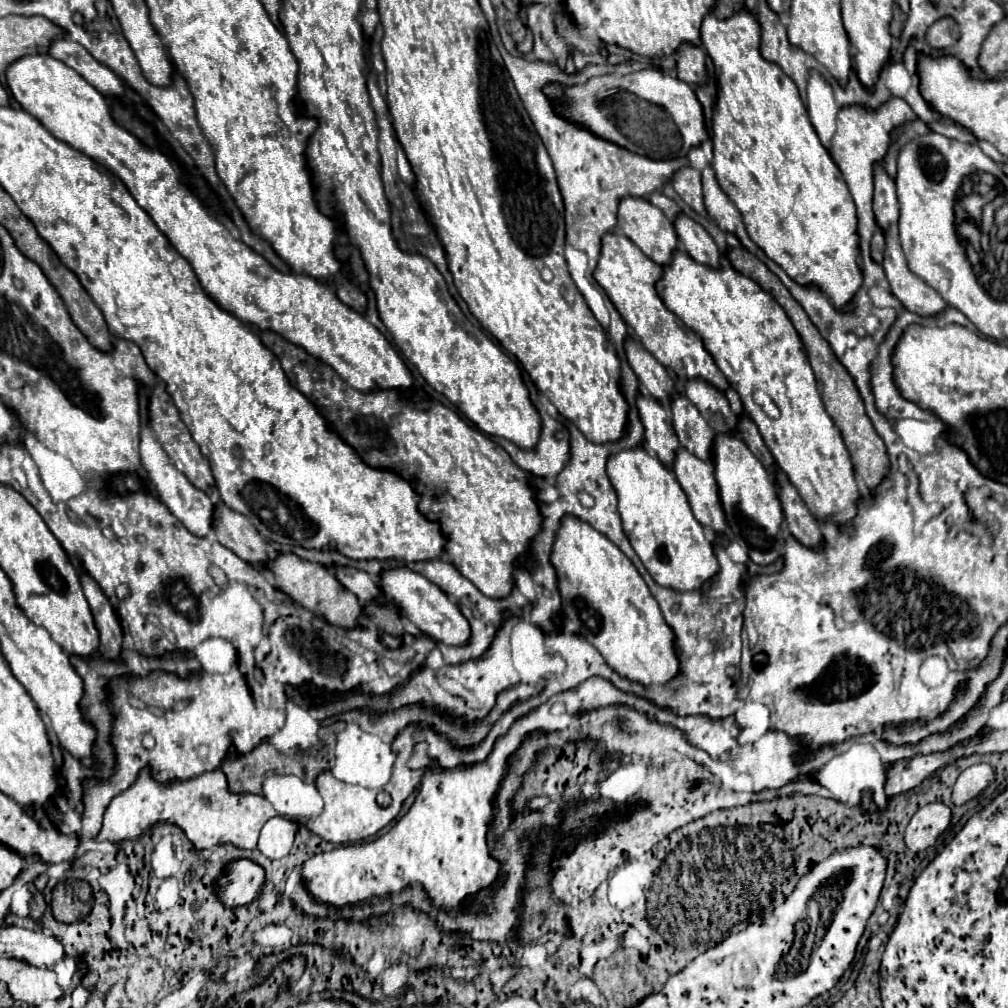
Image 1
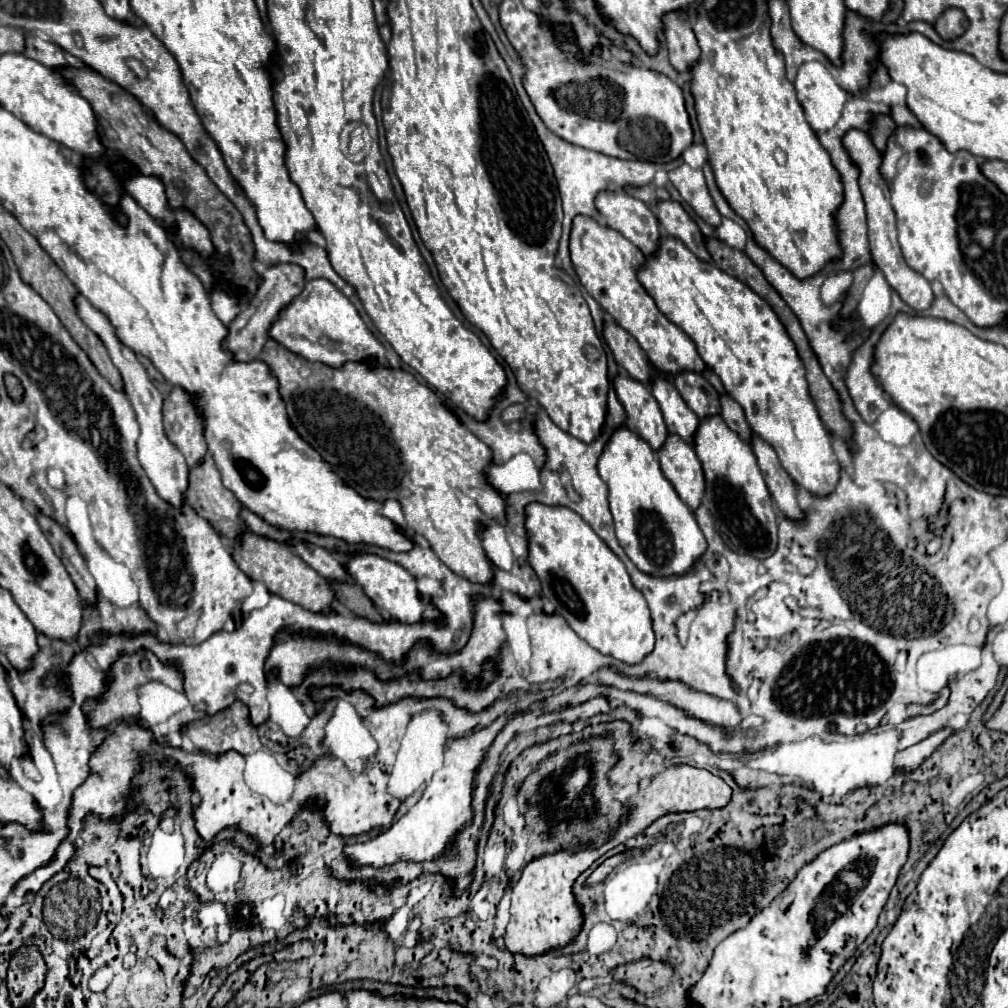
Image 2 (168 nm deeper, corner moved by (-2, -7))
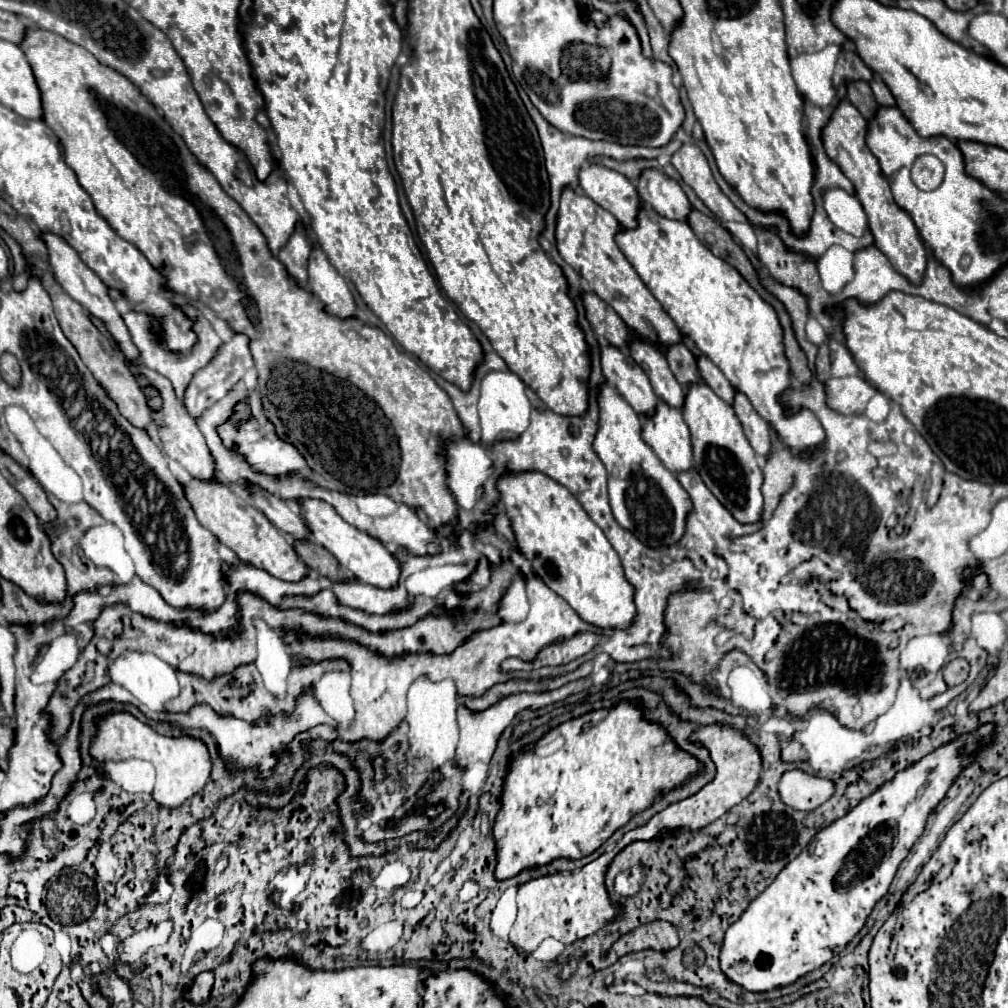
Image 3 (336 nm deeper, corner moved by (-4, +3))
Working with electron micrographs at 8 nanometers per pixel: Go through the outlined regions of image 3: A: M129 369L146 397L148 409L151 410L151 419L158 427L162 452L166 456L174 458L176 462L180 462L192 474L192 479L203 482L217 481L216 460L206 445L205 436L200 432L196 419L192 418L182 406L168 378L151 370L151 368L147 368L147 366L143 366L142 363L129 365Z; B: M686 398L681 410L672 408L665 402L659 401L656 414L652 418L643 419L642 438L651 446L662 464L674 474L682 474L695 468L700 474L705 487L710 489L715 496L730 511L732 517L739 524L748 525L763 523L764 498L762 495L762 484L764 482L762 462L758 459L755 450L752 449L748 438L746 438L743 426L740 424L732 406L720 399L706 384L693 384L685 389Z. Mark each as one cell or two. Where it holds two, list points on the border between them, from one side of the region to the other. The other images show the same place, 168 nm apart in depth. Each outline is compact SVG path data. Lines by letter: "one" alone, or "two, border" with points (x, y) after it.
A: two, border (133, 373), (141, 373), (159, 391), (162, 401), (161, 408), (151, 413)
B: two, border (681, 410), (683, 420), (689, 430), (692, 465), (694, 467)

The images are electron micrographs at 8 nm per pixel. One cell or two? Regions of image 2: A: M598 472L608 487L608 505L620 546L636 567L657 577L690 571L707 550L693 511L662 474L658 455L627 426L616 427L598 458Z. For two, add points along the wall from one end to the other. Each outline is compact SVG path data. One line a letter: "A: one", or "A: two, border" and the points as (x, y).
A: one

